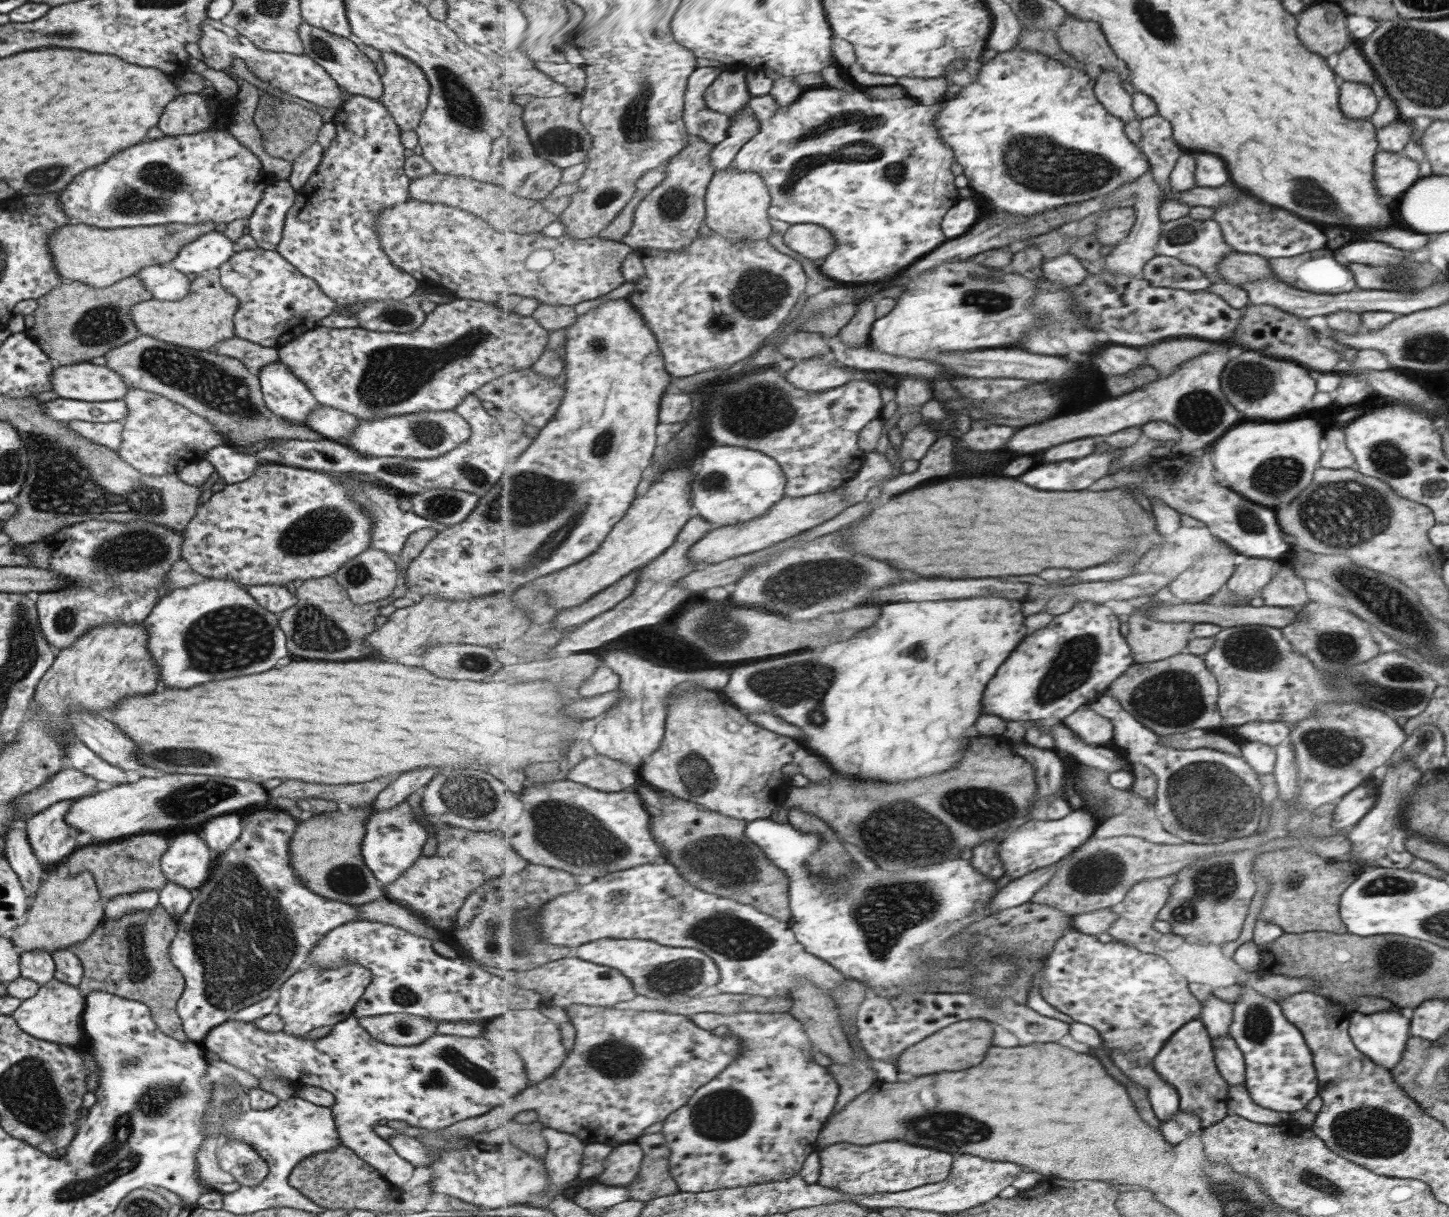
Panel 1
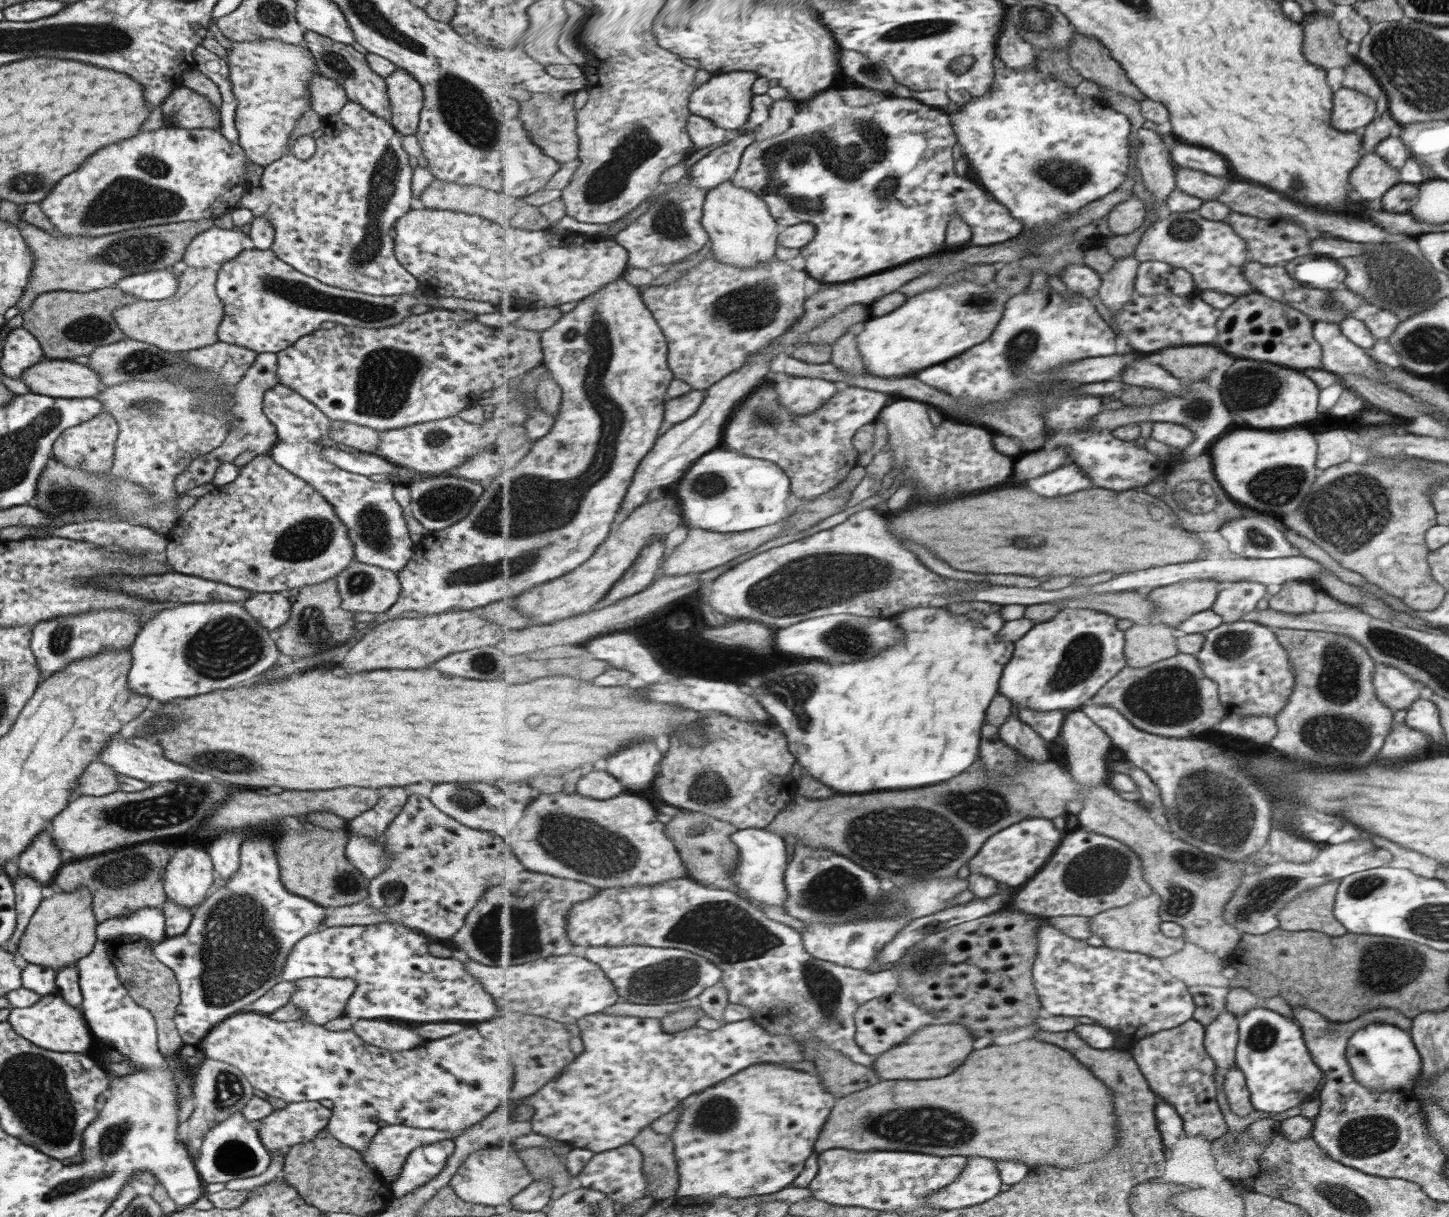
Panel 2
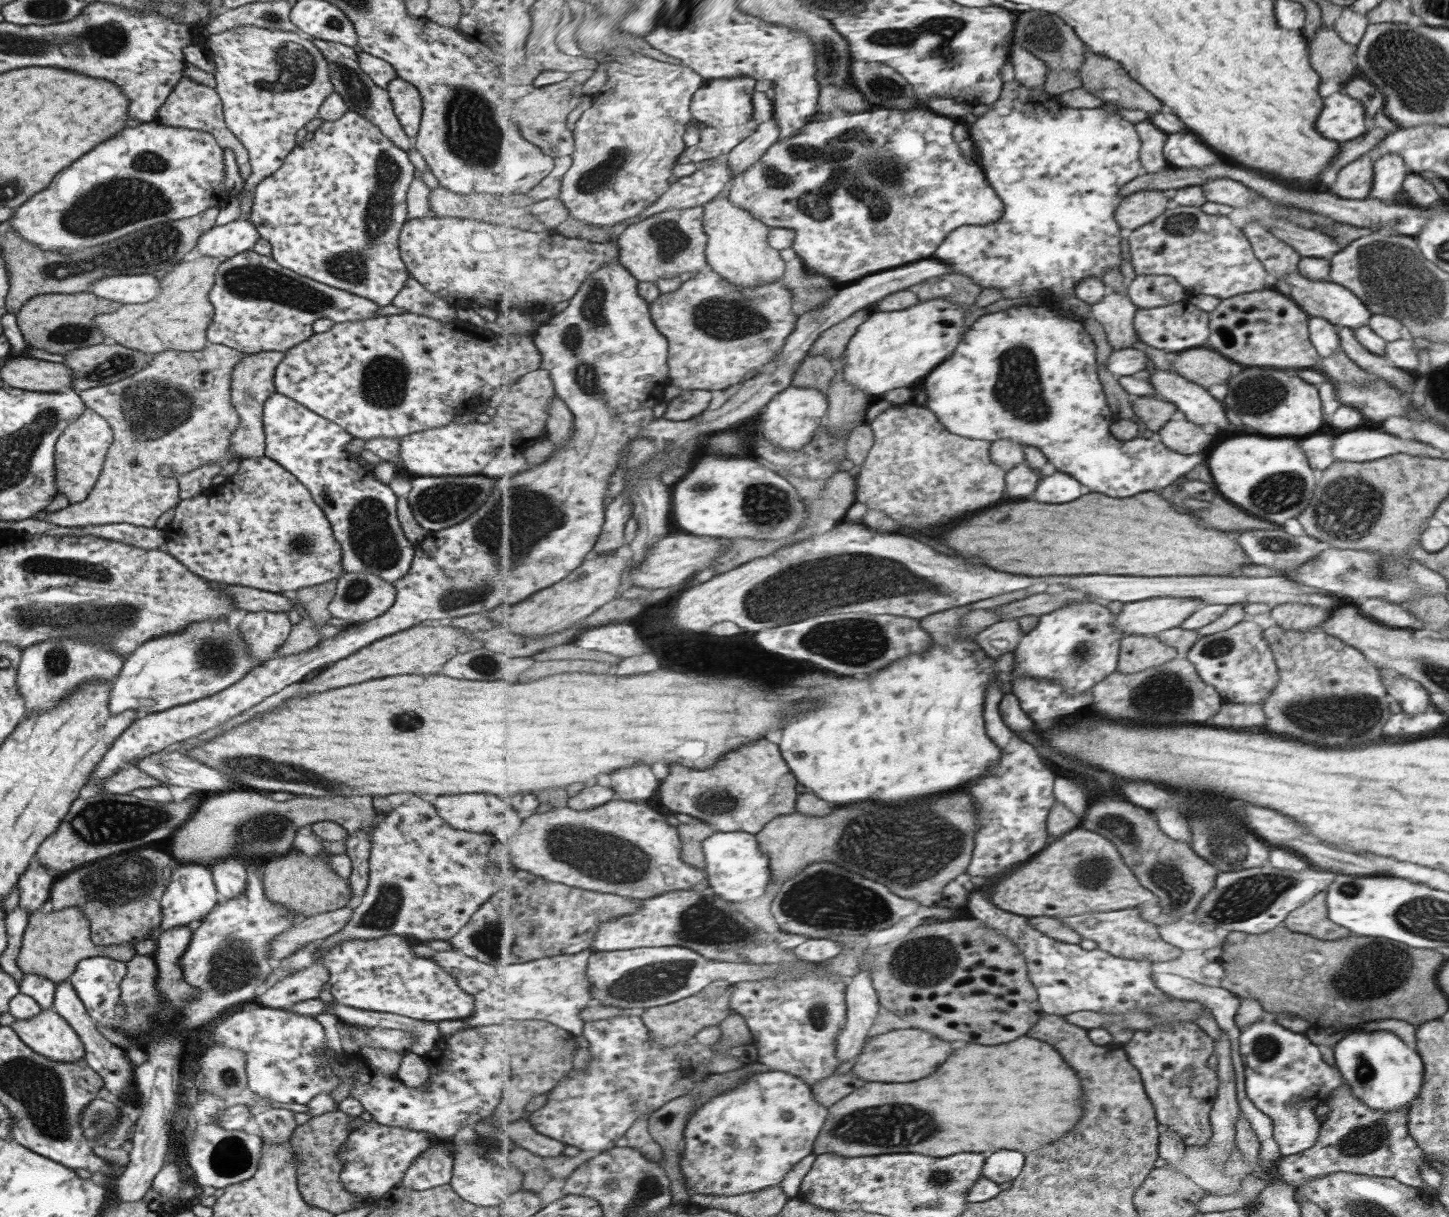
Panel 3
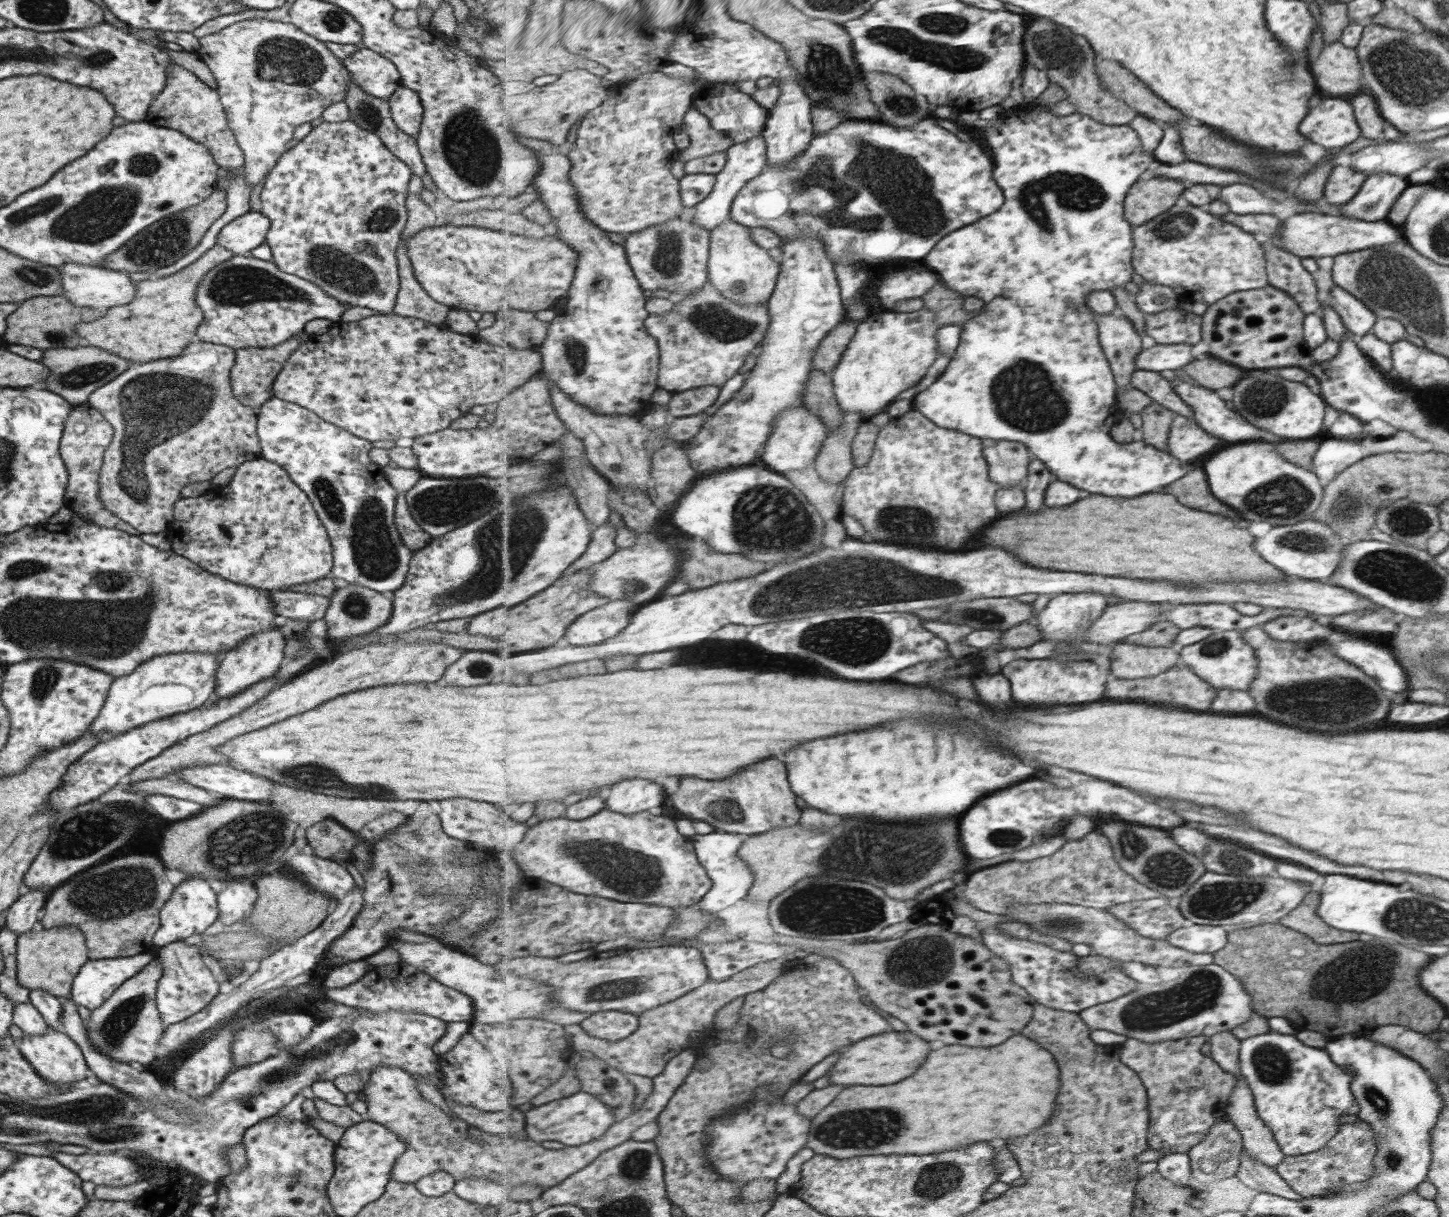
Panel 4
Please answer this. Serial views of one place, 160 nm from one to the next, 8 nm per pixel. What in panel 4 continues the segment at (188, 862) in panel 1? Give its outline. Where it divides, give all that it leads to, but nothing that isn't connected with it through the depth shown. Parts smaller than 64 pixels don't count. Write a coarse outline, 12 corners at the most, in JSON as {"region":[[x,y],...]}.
{"region":[[184,879],[159,909],[153,947],[211,932],[216,885]]}

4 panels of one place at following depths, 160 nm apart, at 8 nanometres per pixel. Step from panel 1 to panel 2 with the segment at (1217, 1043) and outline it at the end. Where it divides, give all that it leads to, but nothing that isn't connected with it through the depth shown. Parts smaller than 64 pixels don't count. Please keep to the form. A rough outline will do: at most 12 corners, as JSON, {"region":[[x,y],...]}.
{"region":[[1235,1065],[1223,1074],[1229,1110],[1245,1117],[1251,1107],[1244,1074]]}

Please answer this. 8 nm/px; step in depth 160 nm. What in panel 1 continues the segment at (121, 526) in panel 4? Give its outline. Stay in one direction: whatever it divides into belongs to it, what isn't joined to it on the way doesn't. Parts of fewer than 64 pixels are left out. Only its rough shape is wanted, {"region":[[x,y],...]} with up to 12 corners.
{"region":[[69,421],[74,433],[117,451],[123,422]]}

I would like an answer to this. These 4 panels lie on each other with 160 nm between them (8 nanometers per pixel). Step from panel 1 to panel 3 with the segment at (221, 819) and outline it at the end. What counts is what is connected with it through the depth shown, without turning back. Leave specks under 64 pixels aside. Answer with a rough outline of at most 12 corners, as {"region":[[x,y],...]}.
{"region":[[227,857],[209,866],[223,901],[245,890],[243,863]]}

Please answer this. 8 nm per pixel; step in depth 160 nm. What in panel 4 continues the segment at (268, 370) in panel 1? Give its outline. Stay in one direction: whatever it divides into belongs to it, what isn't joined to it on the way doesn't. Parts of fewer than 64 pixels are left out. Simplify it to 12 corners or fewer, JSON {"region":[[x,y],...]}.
{"region":[[271,397],[263,460],[310,500],[330,576],[396,591],[412,557],[372,443]]}

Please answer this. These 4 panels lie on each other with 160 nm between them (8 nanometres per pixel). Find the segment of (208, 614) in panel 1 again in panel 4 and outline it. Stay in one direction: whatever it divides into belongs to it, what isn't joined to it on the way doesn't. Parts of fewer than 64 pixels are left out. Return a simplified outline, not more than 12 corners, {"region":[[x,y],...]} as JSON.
{"region":[[163,654],[111,682],[101,742],[213,696],[220,654]]}

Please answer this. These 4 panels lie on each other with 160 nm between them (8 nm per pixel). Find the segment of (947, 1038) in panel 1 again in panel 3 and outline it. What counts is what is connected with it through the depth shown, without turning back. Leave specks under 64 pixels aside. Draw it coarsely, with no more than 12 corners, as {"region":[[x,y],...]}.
{"region":[[923,1029],[867,1041],[855,1074],[869,1082],[931,1076],[951,1042]]}

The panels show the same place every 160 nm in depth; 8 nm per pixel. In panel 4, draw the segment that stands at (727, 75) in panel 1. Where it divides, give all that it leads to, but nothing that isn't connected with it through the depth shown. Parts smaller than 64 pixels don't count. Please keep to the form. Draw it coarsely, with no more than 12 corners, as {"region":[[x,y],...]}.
{"region":[[734,83],[696,91],[695,109],[719,130],[764,134],[770,111]]}

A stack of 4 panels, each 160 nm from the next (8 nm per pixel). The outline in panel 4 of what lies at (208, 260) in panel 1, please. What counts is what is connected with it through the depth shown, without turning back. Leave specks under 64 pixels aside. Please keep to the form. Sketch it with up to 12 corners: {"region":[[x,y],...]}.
{"region":[[248,211],[219,229],[233,254],[264,242],[269,219]]}

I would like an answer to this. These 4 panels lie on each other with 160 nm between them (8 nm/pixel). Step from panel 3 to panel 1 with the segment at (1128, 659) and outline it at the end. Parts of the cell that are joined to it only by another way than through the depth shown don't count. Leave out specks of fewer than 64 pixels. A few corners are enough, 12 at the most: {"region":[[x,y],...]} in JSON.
{"region":[[1130,615],[1127,639],[1137,663],[1187,648],[1193,623]]}

